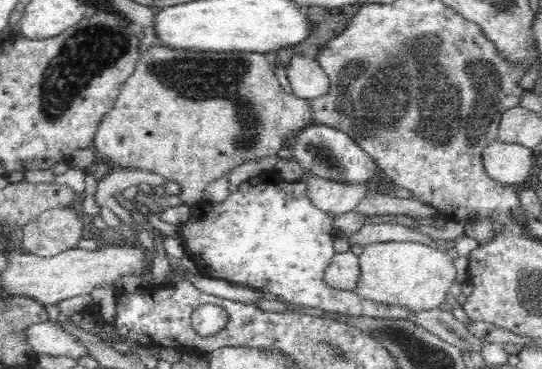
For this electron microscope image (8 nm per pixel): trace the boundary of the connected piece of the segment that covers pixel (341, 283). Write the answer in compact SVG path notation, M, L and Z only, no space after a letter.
M349 250L335 253L324 270L324 281L333 288L353 291L359 275L358 256Z

